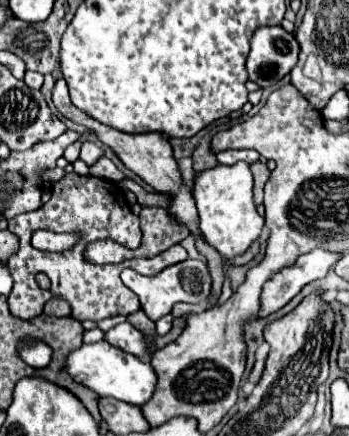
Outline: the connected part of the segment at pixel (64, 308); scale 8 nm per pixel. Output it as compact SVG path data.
M51 298L45 304L45 310L51 316L71 316L71 306L65 300L61 300L61 298Z

